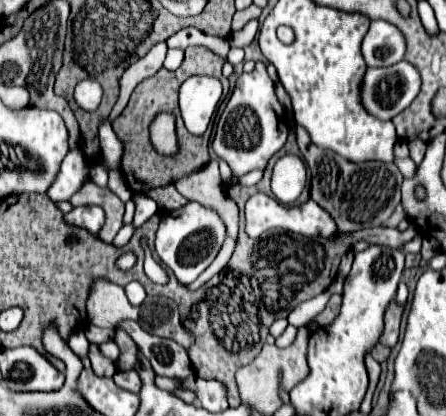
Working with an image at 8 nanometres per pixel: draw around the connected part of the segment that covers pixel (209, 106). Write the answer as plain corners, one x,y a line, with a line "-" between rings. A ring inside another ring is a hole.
211,76
187,78
179,89
179,108
190,133
203,135
221,100
221,82

